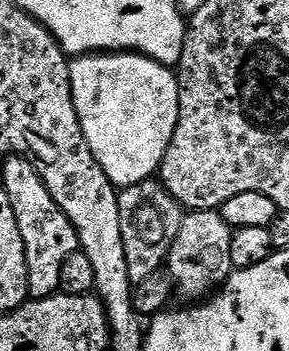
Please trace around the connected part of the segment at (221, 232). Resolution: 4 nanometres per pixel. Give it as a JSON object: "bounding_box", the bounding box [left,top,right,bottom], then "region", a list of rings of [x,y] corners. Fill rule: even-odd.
{"bounding_box":[168,209,235,298],"region":[[[200,209],[187,212],[183,216],[180,235],[176,235],[176,243],[172,243],[168,272],[174,280],[175,290],[186,297],[205,298],[225,285],[235,268],[232,263],[232,230],[221,212]]]}

